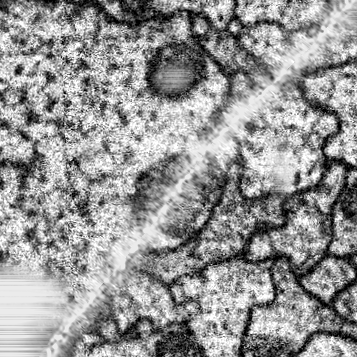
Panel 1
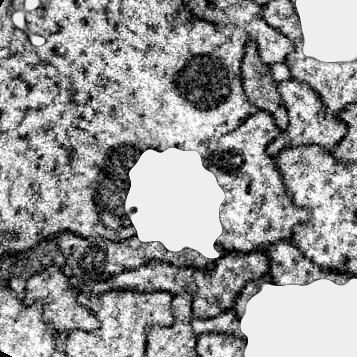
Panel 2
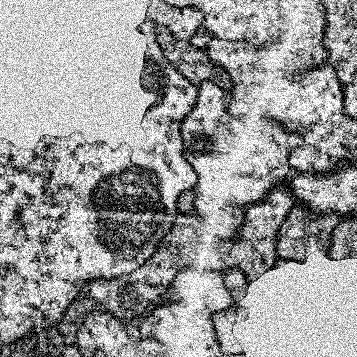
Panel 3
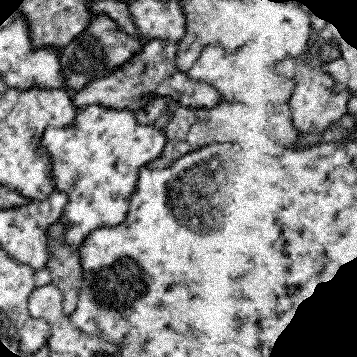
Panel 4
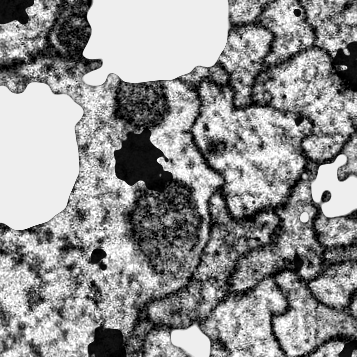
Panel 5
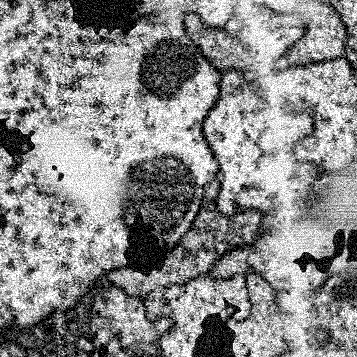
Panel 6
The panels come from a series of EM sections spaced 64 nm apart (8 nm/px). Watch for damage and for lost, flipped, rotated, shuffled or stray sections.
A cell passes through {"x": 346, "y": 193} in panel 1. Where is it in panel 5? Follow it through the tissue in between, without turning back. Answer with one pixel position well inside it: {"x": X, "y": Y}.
{"x": 343, "y": 221}

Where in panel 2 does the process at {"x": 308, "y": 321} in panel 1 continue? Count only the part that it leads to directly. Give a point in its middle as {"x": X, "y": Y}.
{"x": 170, "y": 355}

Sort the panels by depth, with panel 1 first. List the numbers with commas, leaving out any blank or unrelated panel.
1, 6, 4, 5, 3, 2

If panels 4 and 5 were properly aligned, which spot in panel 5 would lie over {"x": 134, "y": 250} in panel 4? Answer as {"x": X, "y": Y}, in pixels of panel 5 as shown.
{"x": 161, "y": 125}

